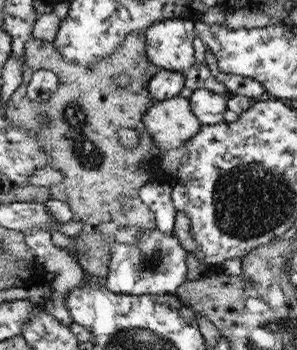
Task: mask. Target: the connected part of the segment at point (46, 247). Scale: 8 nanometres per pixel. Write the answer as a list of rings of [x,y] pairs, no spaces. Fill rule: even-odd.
[[[33,228],[26,234],[26,241],[35,249],[40,269],[59,274],[52,284],[53,297],[48,300],[48,310],[65,325],[72,327],[76,321],[67,308],[67,296],[72,289],[85,283],[87,275],[79,260],[55,244],[54,232],[55,229]]]

